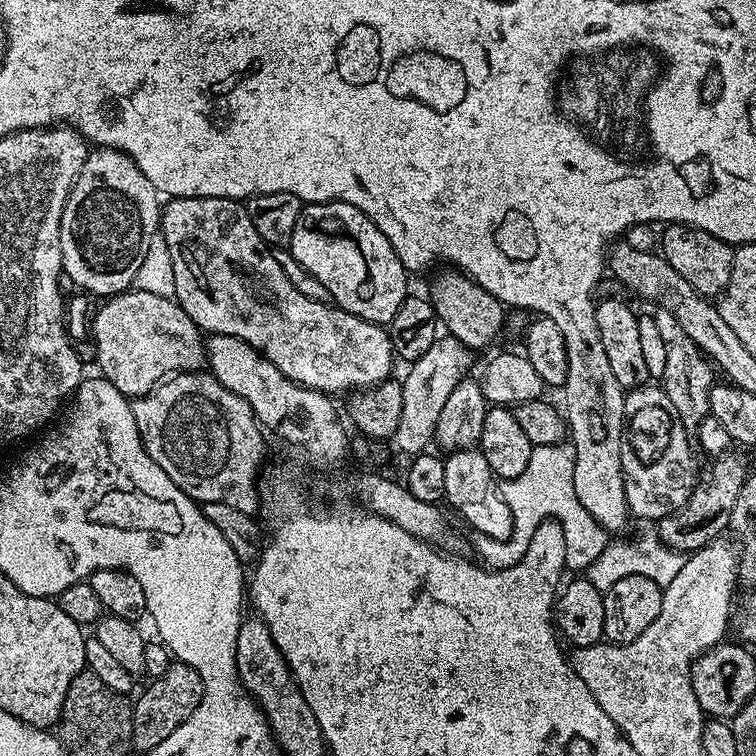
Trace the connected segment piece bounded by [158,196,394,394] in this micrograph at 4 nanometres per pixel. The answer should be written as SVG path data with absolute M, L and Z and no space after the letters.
M174 196L163 205L160 214L160 226L158 231L166 238L166 246L170 246L170 259L174 262L174 297L177 304L182 306L182 310L196 324L197 328L208 334L217 336L233 336L239 340L245 340L254 350L258 350L286 378L290 378L295 384L301 384L307 388L313 388L325 394L337 394L336 392L347 393L349 390L363 390L371 388L389 379L393 375L392 360L394 353L392 351L392 341L388 339L388 333L381 325L371 324L354 314L350 314L344 308L337 308L332 304L323 304L314 302L306 298L299 290L294 290L290 278L282 274L282 266L278 266L276 261L276 252L269 245L265 244L264 239L254 230L254 222L250 222L250 214L247 207L241 201L230 200L227 196Z

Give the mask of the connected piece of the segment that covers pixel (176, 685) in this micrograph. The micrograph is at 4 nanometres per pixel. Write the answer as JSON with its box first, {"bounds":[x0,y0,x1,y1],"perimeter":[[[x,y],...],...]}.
{"bounds":[132,662,204,754],"perimeter":[[[179,662],[169,663],[166,674],[155,677],[149,684],[152,685],[137,700],[135,698],[132,710],[132,747],[140,754],[148,753],[158,746],[158,742],[166,742],[166,738],[170,738],[170,734],[174,734],[174,730],[194,714],[194,710],[198,710],[204,693],[198,670]]]}

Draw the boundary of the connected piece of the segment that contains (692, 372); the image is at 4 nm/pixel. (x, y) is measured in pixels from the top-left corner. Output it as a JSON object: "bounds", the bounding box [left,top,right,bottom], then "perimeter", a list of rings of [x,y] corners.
{"bounds":[653,307,715,432],"perimeter":[[[659,307],[653,315],[659,333],[667,347],[666,369],[660,379],[660,387],[663,389],[670,404],[678,413],[678,418],[689,432],[699,429],[702,421],[709,417],[709,394],[715,381],[713,365],[705,358],[696,343],[686,334],[684,328],[673,316],[673,312],[667,308]]]}

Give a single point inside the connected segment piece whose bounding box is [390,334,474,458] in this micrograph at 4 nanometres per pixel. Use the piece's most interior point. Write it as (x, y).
(425, 387)

